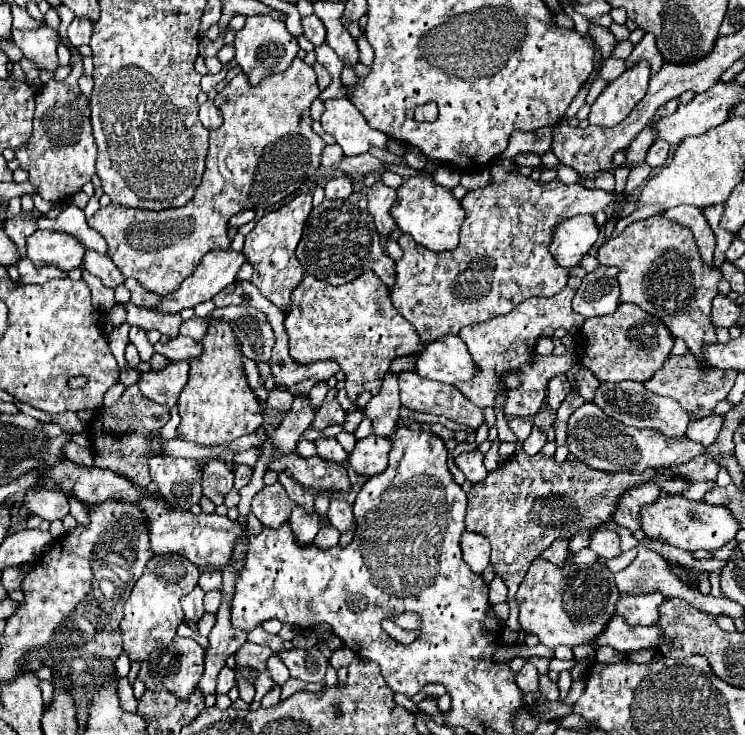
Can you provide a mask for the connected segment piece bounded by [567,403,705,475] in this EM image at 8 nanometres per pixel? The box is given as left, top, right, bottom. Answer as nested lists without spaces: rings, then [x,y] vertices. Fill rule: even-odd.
[[[583,403],[567,421],[567,445],[573,455],[581,463],[601,471],[627,471],[627,473],[643,473],[645,469],[659,469],[687,463],[689,459],[703,455],[705,447],[683,437],[683,439],[667,439],[661,431],[637,429],[611,419],[603,409],[595,403]]]

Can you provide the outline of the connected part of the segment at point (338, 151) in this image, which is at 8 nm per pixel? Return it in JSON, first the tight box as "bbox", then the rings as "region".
{"bbox":[321,143,345,167],"region":[[[335,143],[335,145],[327,145],[325,151],[323,151],[321,165],[323,165],[323,167],[339,167],[343,159],[345,159],[343,149],[341,149],[337,143]]]}

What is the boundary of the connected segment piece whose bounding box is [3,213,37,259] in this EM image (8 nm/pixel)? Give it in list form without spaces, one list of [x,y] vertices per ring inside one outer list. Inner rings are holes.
[[[19,213],[17,217],[7,219],[3,223],[3,229],[9,235],[9,239],[17,245],[19,259],[23,259],[25,257],[25,241],[27,241],[27,235],[31,235],[31,233],[37,231],[37,223],[27,213]]]

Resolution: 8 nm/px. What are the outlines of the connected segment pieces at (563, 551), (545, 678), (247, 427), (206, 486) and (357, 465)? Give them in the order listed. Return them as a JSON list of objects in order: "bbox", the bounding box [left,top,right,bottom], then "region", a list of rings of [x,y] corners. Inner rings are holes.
[{"bbox":[541,537,569,565],"region":[[[565,537],[555,539],[555,541],[553,541],[553,545],[549,545],[549,547],[541,553],[541,557],[545,557],[545,559],[553,561],[555,565],[565,563],[565,559],[567,559],[567,547],[569,547],[569,539],[565,539]]]},{"bbox":[539,675,559,701],"region":[[[539,675],[539,691],[547,701],[559,701],[559,687],[549,679],[549,675]]]},{"bbox":[177,319,263,447],"region":[[[219,319],[209,321],[209,331],[201,343],[203,353],[201,357],[189,361],[189,381],[177,401],[181,415],[177,437],[209,447],[231,443],[243,435],[251,435],[263,423],[263,411],[245,381],[241,351],[231,327]]]},{"bbox":[203,461,233,505],"region":[[[211,461],[203,467],[203,495],[215,505],[221,505],[233,489],[233,467],[223,461]]]},{"bbox":[349,435,391,477],"region":[[[369,435],[355,443],[355,449],[349,455],[349,465],[359,475],[365,477],[379,475],[387,467],[389,449],[391,449],[391,439]]]}]

